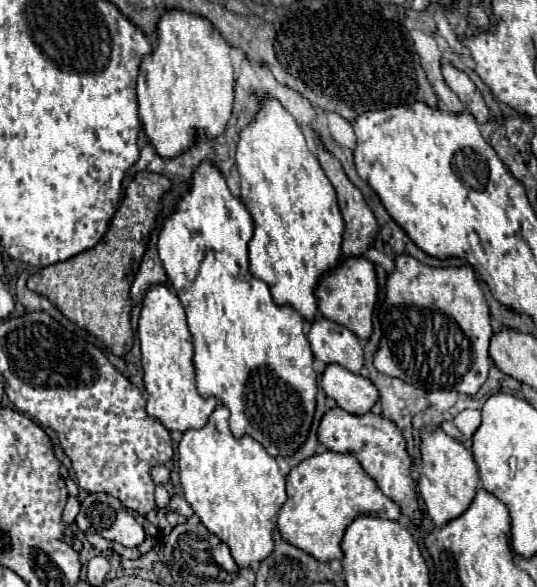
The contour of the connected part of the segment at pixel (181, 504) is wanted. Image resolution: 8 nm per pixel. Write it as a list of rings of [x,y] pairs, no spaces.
[[[172,496],[172,500],[170,500],[170,506],[168,506],[170,510],[174,510],[174,512],[178,512],[178,514],[182,514],[184,518],[192,518],[194,516],[194,512],[192,512],[192,508],[190,508],[190,504],[182,498],[182,496]]]

